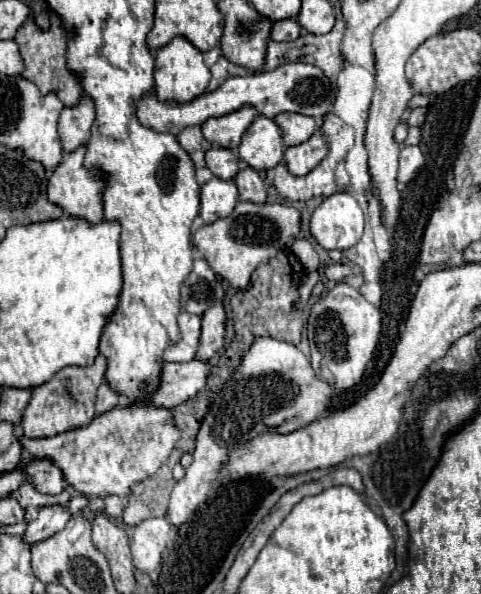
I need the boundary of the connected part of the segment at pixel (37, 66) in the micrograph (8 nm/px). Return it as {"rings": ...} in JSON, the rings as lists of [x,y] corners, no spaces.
{"rings":[[[28,17],[26,23],[20,27],[20,31],[16,35],[16,43],[18,43],[22,59],[26,63],[26,71],[22,73],[22,77],[26,77],[34,85],[38,85],[38,89],[42,91],[42,95],[54,91],[62,99],[62,103],[66,107],[72,107],[72,105],[78,103],[78,99],[80,99],[80,95],[84,91],[82,91],[82,85],[80,85],[80,77],[66,67],[68,39],[70,39],[70,31],[66,27],[62,27],[60,17],[54,17],[50,29],[46,29],[46,31],[38,29],[38,25],[34,23],[34,19]]]}

